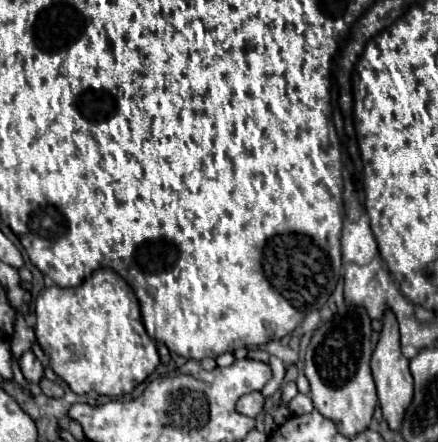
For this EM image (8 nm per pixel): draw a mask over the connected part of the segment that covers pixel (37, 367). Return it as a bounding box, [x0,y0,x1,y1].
[20,351,44,385]

